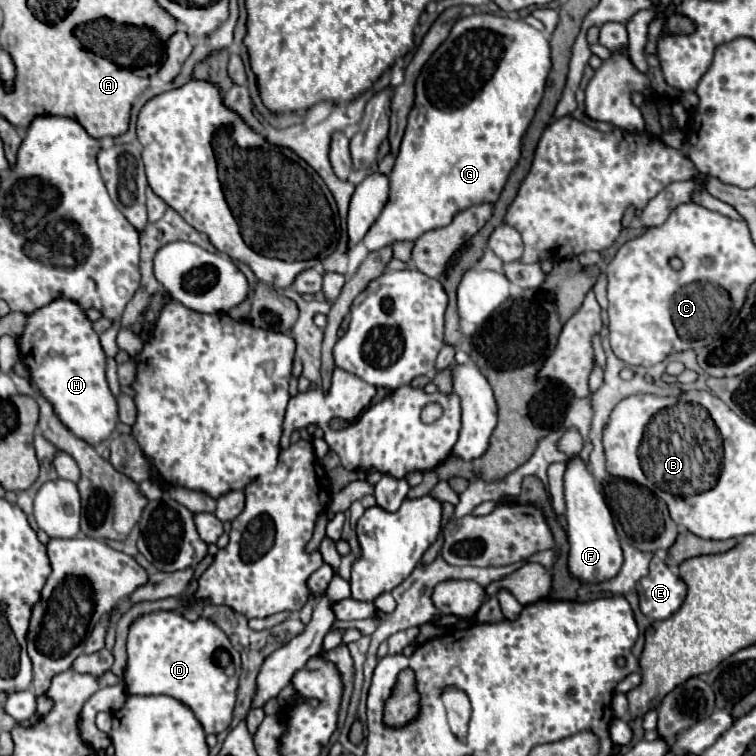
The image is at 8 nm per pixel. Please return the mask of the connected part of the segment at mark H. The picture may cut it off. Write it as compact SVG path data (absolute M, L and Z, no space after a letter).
M59 296L27 314L27 324L17 344L21 362L29 368L35 388L53 406L55 416L91 446L107 440L117 426L119 412L105 378L107 356L87 312L77 302Z

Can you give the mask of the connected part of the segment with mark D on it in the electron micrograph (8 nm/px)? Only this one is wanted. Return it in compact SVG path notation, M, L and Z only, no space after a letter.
M155 612L135 620L129 628L127 654L129 662L123 674L125 688L131 694L167 694L189 706L207 734L219 734L229 728L235 706L237 674L227 676L215 654L225 650L233 666L239 670L239 654L229 644L229 638L213 622L199 618L191 622L177 612Z

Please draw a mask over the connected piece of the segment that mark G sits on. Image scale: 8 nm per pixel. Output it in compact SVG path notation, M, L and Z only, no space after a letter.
M495 14L459 18L449 38L433 52L417 78L415 106L409 114L393 172L389 174L389 200L365 234L365 246L377 250L397 240L413 242L427 230L447 226L459 210L481 202L493 204L519 160L521 138L541 102L549 68L549 40L527 22Z

